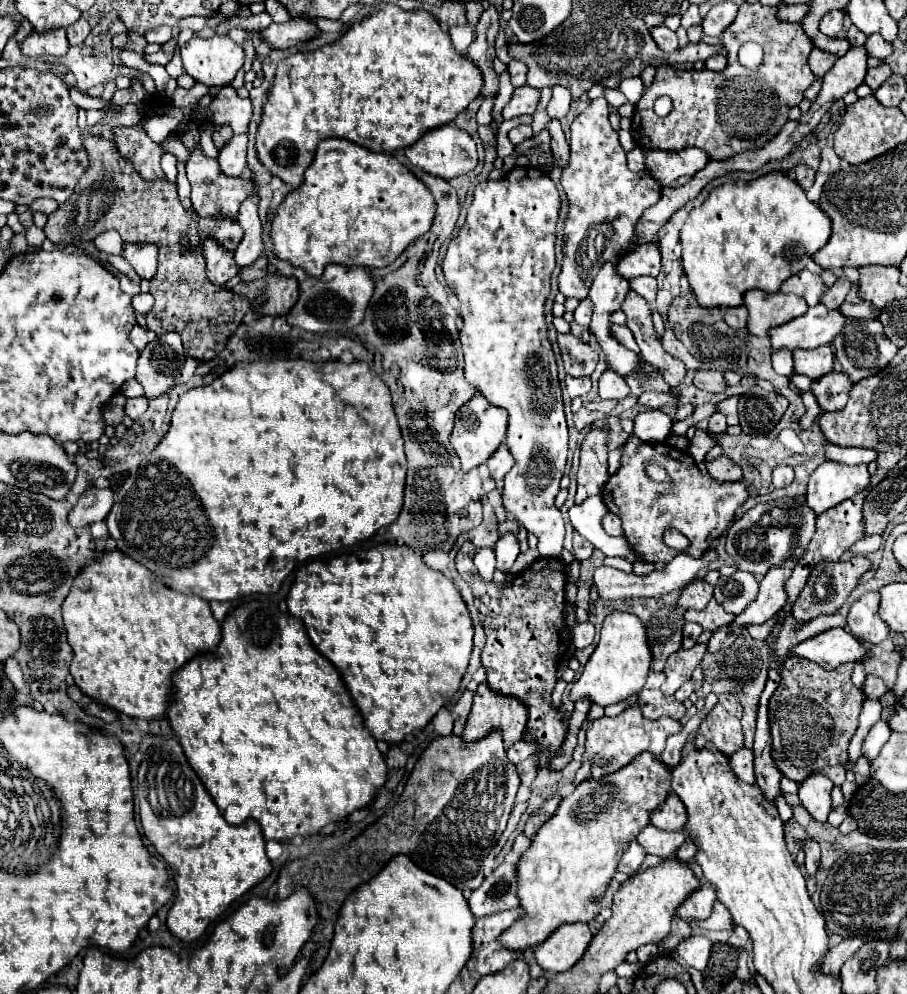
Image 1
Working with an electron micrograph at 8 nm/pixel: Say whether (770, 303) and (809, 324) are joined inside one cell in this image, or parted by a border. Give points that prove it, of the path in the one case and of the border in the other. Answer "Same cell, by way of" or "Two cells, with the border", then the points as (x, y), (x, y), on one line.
Two cells, with the border (769, 336), (768, 333), (773, 328), (804, 316), (807, 313), (808, 307)

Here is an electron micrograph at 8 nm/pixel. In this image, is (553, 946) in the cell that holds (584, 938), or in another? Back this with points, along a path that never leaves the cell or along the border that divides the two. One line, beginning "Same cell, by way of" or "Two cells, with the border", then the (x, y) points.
Same cell, by way of (568, 935)

